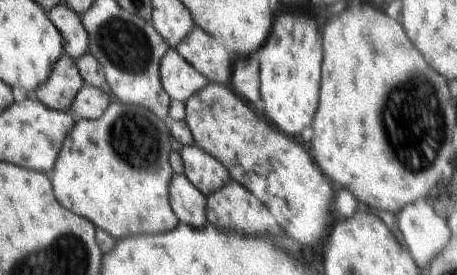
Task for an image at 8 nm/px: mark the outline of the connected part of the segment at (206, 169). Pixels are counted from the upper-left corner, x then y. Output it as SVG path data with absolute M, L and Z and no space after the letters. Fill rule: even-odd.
M197 145L179 146L185 176L205 196L218 191L231 180L226 168L213 156Z

